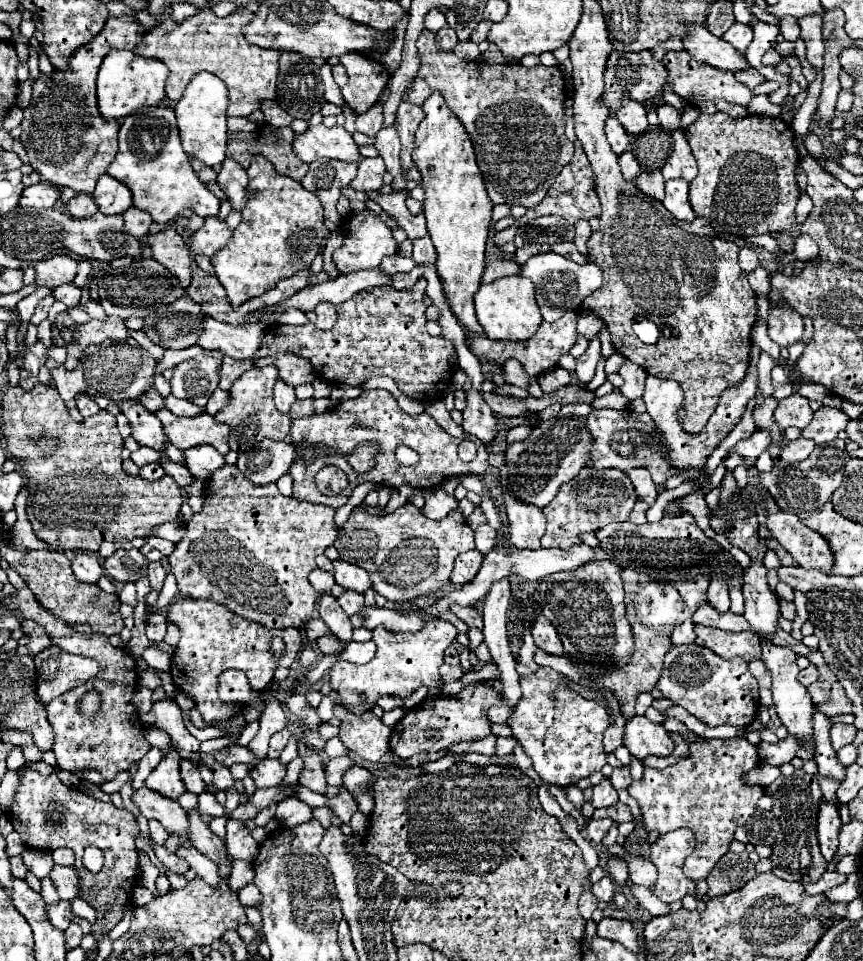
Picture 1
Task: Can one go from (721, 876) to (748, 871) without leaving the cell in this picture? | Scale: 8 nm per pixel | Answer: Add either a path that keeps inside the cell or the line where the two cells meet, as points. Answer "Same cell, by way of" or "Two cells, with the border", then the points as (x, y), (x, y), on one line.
Same cell, by way of (734, 873)

